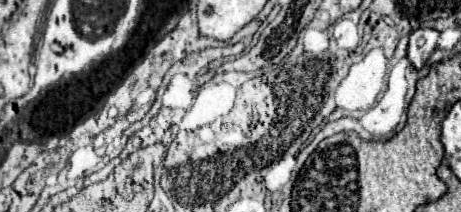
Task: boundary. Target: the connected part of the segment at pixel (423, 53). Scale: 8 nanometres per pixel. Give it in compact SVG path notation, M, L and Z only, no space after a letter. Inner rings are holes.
M424 28L424 30L416 30L410 34L410 44L408 44L408 62L412 64L414 70L422 70L426 60L430 58L430 54L436 48L438 42L438 32Z

